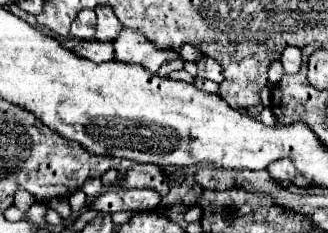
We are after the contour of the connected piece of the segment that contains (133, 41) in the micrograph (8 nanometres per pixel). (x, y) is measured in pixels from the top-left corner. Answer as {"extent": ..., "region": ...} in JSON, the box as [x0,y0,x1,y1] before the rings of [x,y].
{"extent":[112,29,180,73],"region":[[[122,29],[118,37],[112,41],[112,45],[114,45],[114,61],[136,63],[150,73],[156,73],[160,65],[168,59],[180,59],[180,55],[170,49],[168,51],[156,49],[150,41],[146,41],[134,29]]]}

